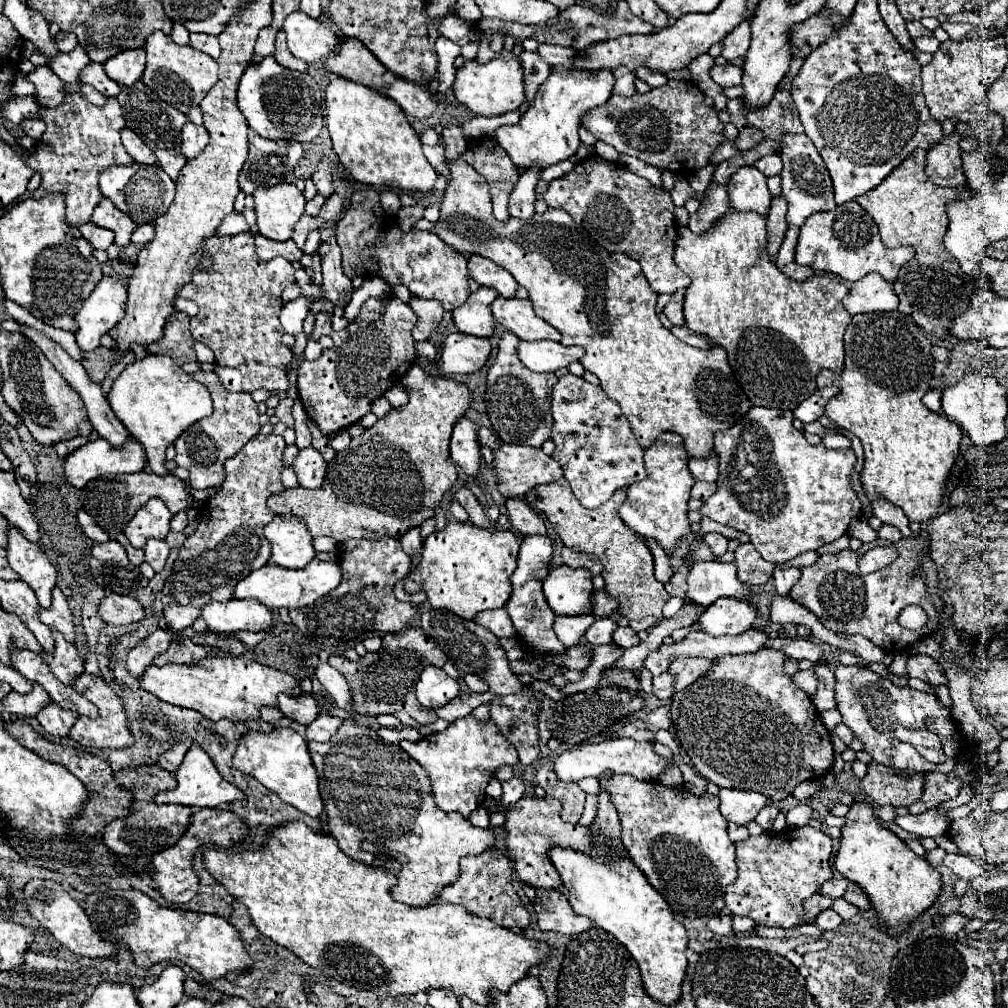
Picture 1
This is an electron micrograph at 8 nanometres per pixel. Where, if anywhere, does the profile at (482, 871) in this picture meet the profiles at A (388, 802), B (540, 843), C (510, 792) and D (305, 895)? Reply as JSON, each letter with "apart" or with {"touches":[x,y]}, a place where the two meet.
{"A":{"touches":[459,868]},"B":{"touches":[511,860]},"C":"apart","D":{"touches":[475,914]}}

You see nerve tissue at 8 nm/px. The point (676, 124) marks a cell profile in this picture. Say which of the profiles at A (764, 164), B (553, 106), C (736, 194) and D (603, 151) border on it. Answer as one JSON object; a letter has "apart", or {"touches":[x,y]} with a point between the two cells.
{"A":"apart","B":{"touches":[595,108]},"C":"apart","D":{"touches":[609,144]}}

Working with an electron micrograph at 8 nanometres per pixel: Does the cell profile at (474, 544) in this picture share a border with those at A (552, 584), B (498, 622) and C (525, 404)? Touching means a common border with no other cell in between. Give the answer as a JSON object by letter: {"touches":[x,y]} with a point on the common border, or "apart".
{"A":"apart","B":{"touches":[487,609]},"C":"apart"}

